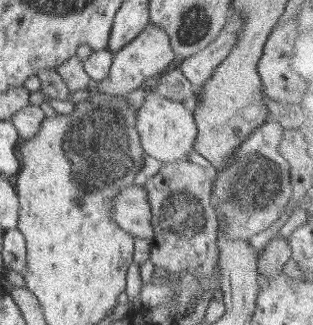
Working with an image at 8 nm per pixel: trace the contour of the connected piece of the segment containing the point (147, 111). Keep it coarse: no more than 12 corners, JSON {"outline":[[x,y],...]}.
{"outline":[[151,91],[135,125],[141,147],[162,162],[188,161],[193,109]]}

